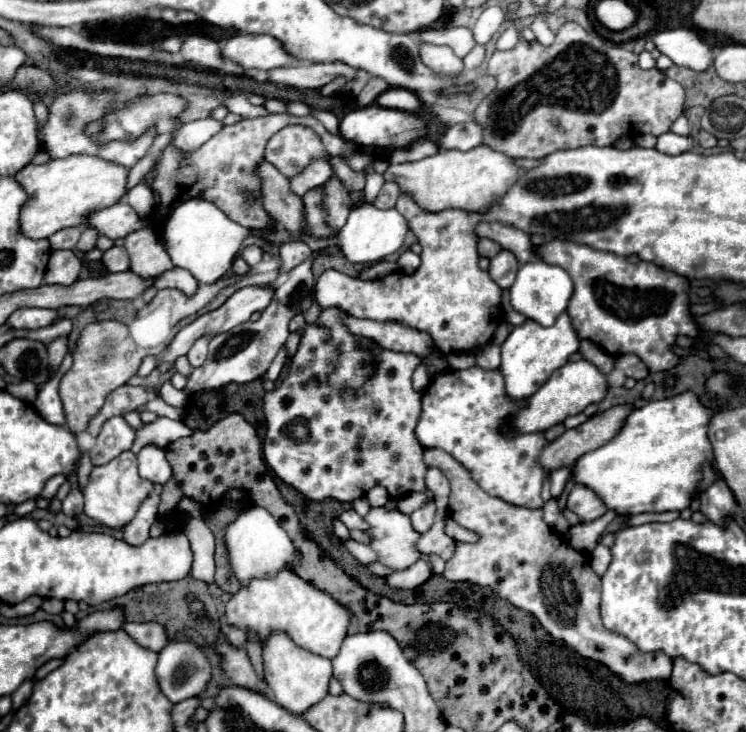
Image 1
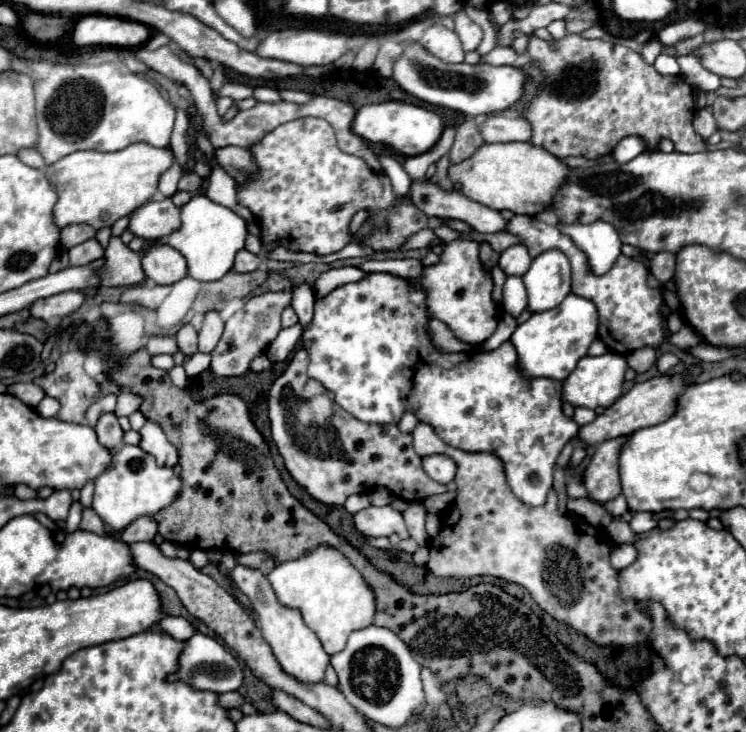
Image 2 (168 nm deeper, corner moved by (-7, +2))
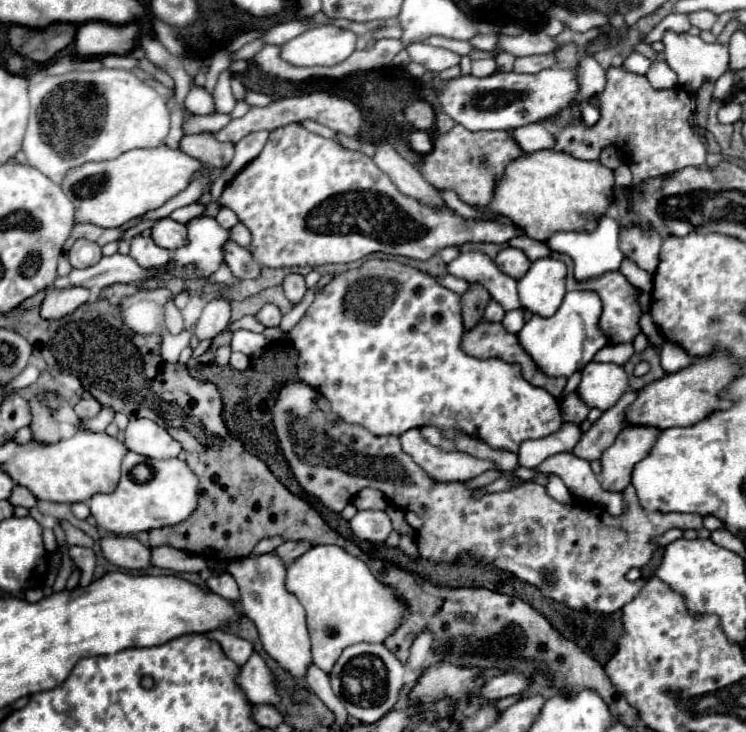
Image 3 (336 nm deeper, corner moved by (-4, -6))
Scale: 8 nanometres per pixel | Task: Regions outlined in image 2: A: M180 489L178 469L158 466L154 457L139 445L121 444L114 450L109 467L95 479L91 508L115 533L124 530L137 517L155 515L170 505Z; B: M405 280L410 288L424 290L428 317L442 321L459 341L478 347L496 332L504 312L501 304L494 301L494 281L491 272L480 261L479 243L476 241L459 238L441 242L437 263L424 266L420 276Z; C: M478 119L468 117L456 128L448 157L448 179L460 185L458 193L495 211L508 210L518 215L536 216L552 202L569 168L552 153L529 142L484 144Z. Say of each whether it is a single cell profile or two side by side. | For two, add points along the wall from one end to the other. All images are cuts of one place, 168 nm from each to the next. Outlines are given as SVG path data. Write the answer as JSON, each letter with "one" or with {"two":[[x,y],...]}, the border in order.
{"A":"one","B":"one","C":{"two":[[483,144],[466,158],[450,162]]}}

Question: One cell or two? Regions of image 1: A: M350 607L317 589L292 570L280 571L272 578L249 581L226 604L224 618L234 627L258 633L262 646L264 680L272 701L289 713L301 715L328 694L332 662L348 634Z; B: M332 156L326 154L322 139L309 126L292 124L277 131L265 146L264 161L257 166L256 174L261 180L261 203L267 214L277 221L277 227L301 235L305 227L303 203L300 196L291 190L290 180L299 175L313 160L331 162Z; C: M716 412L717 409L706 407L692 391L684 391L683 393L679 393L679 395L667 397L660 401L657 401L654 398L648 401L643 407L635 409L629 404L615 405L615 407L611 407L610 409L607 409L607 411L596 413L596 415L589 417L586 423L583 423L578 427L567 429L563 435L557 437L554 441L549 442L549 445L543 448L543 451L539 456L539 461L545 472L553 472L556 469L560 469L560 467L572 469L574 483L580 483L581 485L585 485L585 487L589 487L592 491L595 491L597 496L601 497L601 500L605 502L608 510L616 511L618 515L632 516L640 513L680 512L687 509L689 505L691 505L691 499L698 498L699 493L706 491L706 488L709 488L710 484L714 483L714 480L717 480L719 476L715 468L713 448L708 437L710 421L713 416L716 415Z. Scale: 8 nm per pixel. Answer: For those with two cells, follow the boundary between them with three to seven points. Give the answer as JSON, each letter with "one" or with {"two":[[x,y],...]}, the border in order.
{"A":{"two":[[261,643],[273,630],[282,630],[299,646],[315,654],[320,654],[329,660]]},"B":{"two":[[264,160],[273,164],[290,179]]},"C":{"two":[[633,409],[615,435],[585,452],[572,469]]}}

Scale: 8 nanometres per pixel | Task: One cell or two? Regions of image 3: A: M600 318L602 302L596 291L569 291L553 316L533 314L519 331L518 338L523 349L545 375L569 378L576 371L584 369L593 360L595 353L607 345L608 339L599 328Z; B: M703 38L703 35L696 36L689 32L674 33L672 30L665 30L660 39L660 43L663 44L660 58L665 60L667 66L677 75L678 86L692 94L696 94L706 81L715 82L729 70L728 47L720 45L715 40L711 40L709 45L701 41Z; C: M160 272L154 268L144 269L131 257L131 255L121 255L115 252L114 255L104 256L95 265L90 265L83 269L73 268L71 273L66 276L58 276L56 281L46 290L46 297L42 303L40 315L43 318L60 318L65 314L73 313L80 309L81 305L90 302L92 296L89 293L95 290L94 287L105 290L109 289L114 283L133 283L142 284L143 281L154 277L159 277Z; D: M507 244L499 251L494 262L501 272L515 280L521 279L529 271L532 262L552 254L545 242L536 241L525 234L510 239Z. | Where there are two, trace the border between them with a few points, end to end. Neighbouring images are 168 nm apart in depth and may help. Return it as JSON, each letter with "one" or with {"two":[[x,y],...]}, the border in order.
{"A":"one","B":"one","C":{"two":[[50,288],[81,285],[91,290]]},"D":{"two":[[508,246],[519,248],[531,262]]}}

